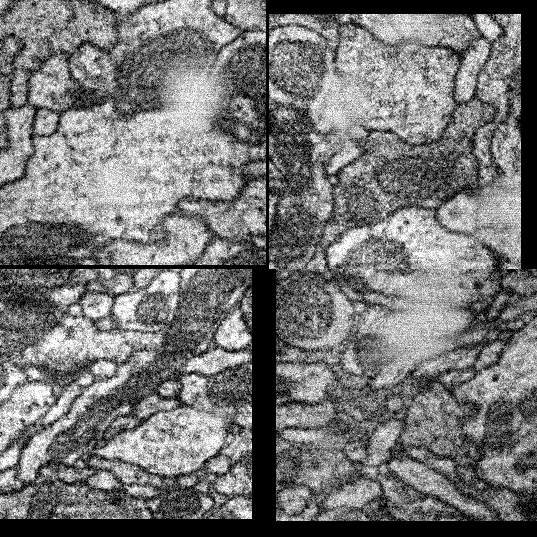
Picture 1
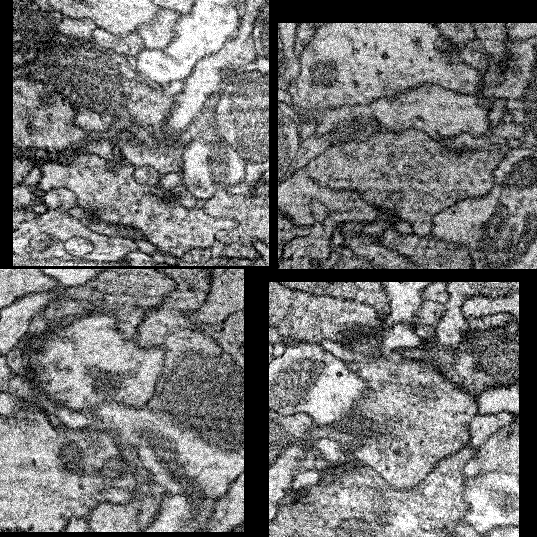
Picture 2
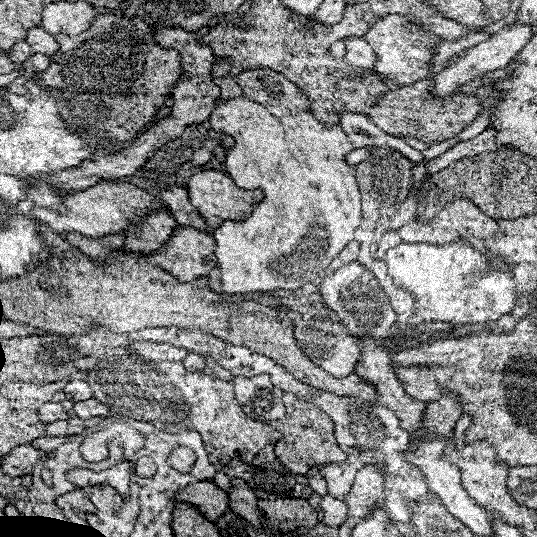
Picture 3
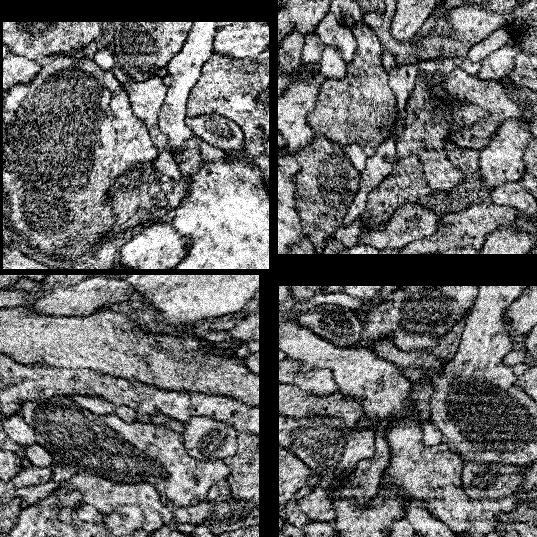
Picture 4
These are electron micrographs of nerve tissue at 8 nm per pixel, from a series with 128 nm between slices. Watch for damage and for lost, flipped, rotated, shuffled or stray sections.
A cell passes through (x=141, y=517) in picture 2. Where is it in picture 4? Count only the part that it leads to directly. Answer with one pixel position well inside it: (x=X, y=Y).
(x=149, y=249)

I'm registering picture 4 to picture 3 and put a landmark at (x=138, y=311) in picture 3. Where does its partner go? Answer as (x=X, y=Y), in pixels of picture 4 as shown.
(x=56, y=350)

